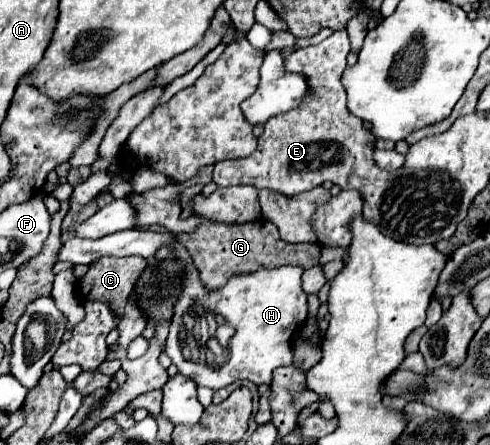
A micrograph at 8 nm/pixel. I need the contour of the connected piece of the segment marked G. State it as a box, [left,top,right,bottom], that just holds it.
[178,218,320,290]

